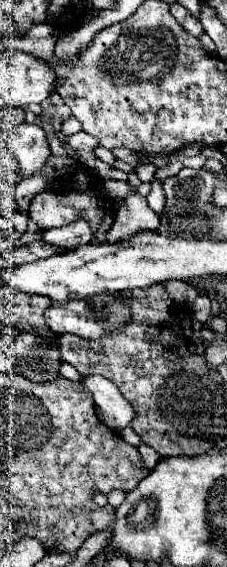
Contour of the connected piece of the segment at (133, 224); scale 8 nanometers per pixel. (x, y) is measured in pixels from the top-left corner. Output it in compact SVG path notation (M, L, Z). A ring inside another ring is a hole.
M128 195L124 205L116 213L118 215L114 215L112 227L104 237L106 243L118 243L132 233L152 231L160 225L160 217L148 207L146 197L142 195Z

